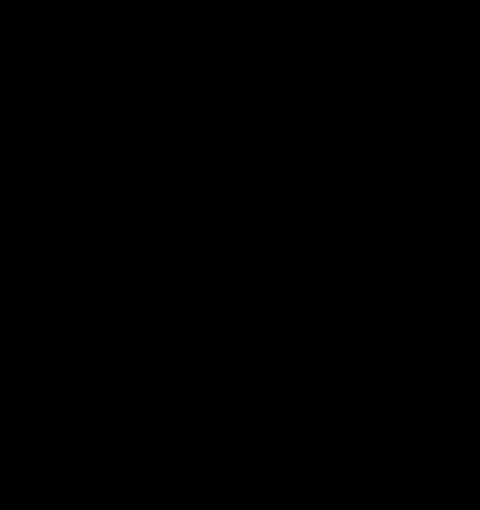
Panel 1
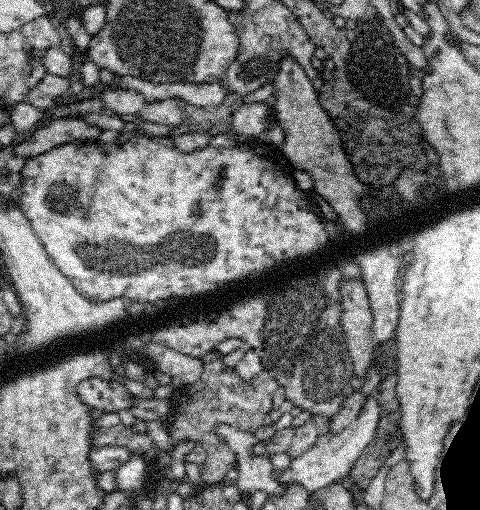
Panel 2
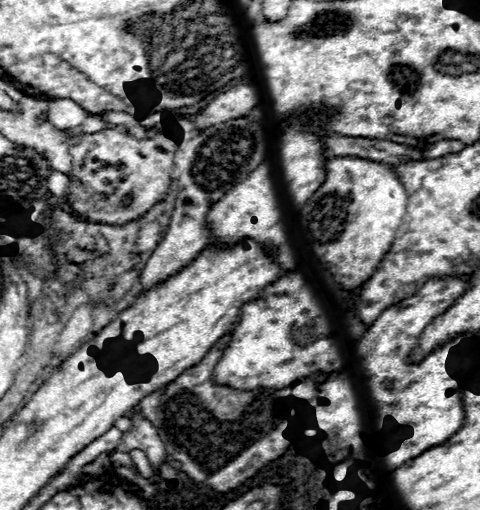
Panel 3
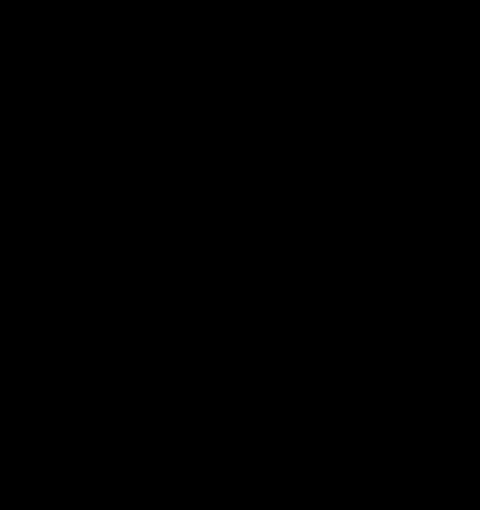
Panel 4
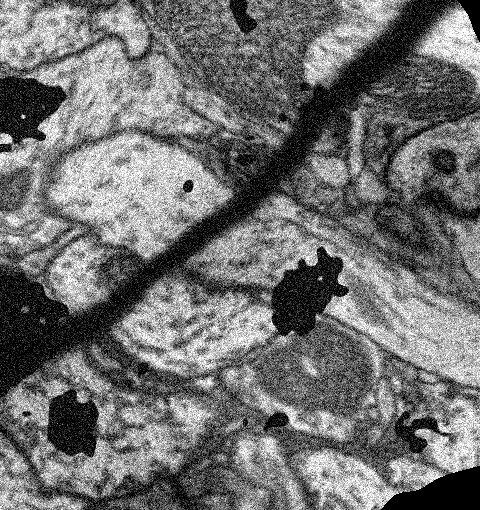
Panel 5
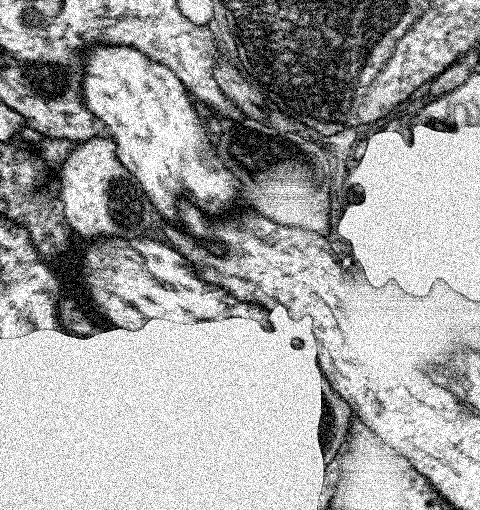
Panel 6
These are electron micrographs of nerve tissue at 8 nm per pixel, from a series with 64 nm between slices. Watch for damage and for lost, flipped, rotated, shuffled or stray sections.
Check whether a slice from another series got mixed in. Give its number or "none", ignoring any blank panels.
2

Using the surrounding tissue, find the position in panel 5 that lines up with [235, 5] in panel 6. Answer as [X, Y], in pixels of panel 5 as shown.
[172, 18]

